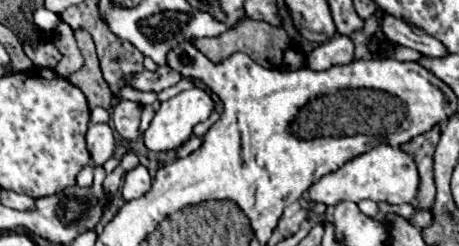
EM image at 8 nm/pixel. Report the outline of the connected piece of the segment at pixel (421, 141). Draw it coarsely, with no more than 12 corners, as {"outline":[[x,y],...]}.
{"outline":[[440,125],[410,139],[404,151],[416,155],[420,195],[412,201],[430,209],[436,195],[434,151]]}

